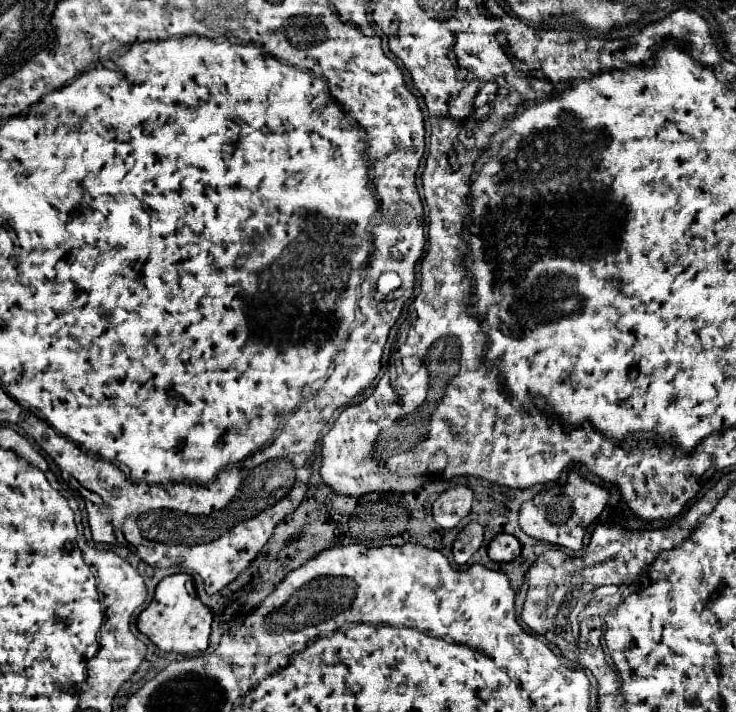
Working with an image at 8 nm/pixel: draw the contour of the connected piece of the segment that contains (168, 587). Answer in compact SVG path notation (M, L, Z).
M186 573L164 577L156 587L156 595L154 595L152 603L138 615L138 629L160 651L196 653L196 651L206 651L206 647L208 647L212 611L206 605L202 605L196 595L186 591L188 581L190 581L190 575L186 575Z

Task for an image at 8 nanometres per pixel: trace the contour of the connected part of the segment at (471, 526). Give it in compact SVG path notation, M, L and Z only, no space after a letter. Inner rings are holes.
M468 523L456 537L452 553L454 553L454 561L458 565L468 563L468 559L480 549L484 539L484 529L480 523Z

